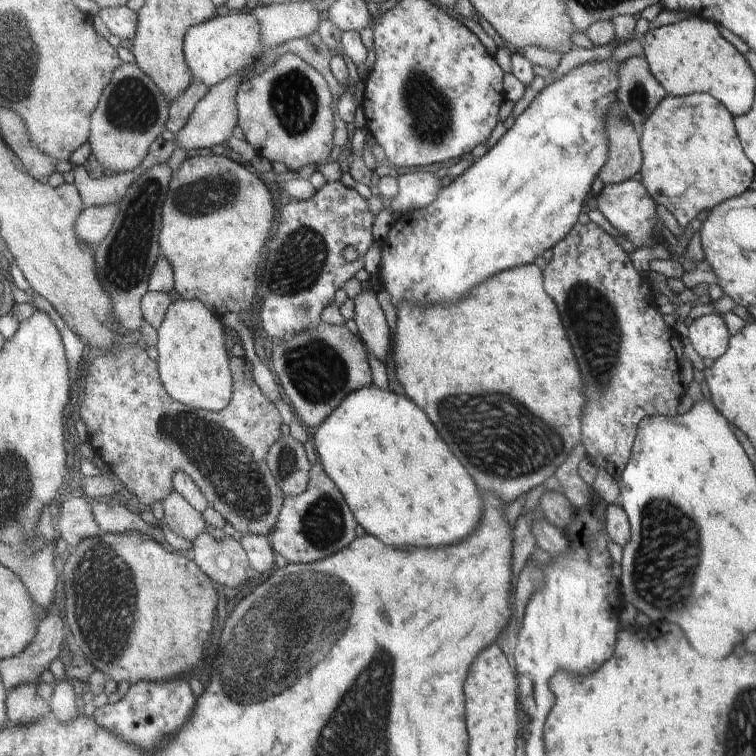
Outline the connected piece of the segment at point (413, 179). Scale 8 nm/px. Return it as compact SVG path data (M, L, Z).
M432 171L409 172L398 176L399 196L391 201L391 208L396 215L427 208L441 196L443 186Z

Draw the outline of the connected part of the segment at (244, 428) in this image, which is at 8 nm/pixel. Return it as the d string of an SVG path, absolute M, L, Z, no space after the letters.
M129 339L113 352L101 353L92 360L85 380L83 418L90 444L97 456L135 494L141 504L164 503L175 492L173 478L177 472L185 472L201 489L209 507L218 510L234 530L242 534L266 536L275 530L279 513L283 508L284 494L279 488L268 465L271 446L282 437L283 420L274 402L267 400L253 376L253 363L248 357L232 356L230 360L234 378L234 396L230 405L222 411L191 408L171 398L162 382L158 362L151 360L145 349Z

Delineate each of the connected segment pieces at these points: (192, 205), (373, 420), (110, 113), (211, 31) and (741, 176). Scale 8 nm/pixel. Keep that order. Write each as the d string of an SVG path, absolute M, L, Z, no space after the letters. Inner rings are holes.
M221 155L185 158L182 165L172 173L169 194L163 203L161 254L173 266L174 290L185 300L201 300L219 317L236 316L255 306L253 300L257 294L257 268L261 250L269 238L275 218L273 196L256 175L243 164Z
M365 386L359 388L355 392L351 392L337 408L335 412L327 418L321 426L316 427L314 434L310 437L313 441L316 454L319 456L319 462L327 471L327 474L333 479L333 482L343 490L351 510L355 510L355 518L357 522L365 530L369 530L371 534L375 534L377 538L381 538L387 544L393 546L401 546L401 544L413 544L419 548L429 548L429 546L439 546L439 544L451 544L451 542L458 542L460 539L471 536L481 518L483 518L483 496L478 484L475 484L473 476L465 470L465 466L457 460L457 456L449 450L447 442L441 438L441 434L437 432L437 428L433 426L433 422L429 420L429 416L421 410L422 407L418 403L413 402L409 397L397 395L389 389L381 389L377 386Z
M124 63L115 70L111 84L103 91L102 100L92 116L89 143L104 173L125 173L141 166L150 146L163 134L170 118L170 102L154 79L138 65Z
M220 11L211 20L192 26L186 34L184 52L187 66L194 78L205 82L209 88L225 82L239 70L251 68L263 54L261 24L253 12Z
M705 93L665 96L647 116L638 135L641 152L640 183L656 205L663 206L678 224L687 224L701 210L711 210L720 202L743 194L753 181L754 166L745 158L737 138L732 116L727 109Z

